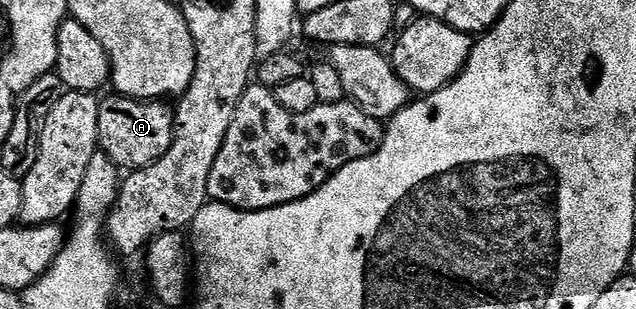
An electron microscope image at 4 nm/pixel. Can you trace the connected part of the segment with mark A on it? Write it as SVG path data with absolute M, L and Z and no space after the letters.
M115 93L103 96L98 109L99 150L109 155L121 169L145 167L158 161L158 157L170 149L174 134L174 111L168 106L164 101L131 99Z

